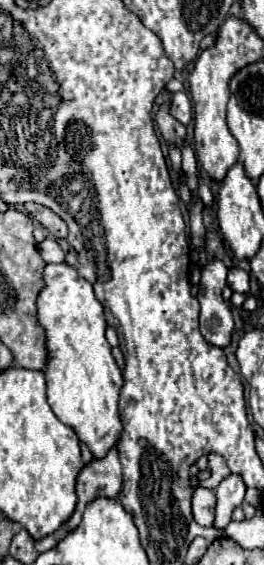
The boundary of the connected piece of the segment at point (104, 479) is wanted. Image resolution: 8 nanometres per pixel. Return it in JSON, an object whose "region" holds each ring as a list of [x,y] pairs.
{"region":[[[112,446],[104,458],[92,458],[90,464],[86,464],[76,476],[78,502],[66,526],[74,530],[80,524],[82,512],[90,500],[94,500],[96,496],[116,498],[120,488],[122,488],[122,464],[118,458],[118,450]]]}

